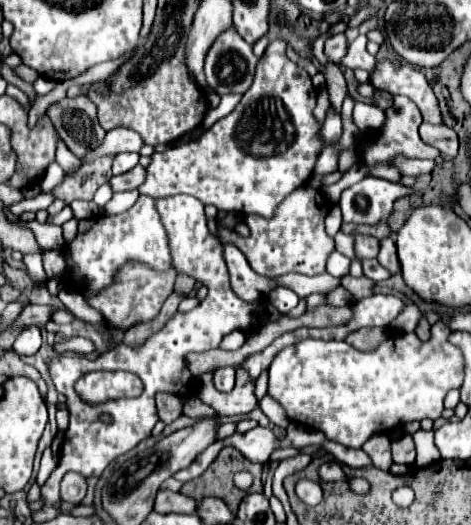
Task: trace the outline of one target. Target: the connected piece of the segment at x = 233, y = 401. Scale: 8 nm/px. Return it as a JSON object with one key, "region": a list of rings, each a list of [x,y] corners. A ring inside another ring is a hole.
{"region":[[[243,369],[237,371],[237,383],[235,383],[235,389],[231,395],[215,391],[209,373],[201,375],[199,383],[201,383],[199,399],[203,403],[211,405],[219,415],[247,415],[249,411],[253,411],[257,407],[257,399],[253,395],[255,385]]]}

